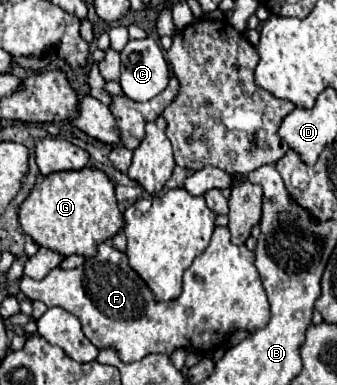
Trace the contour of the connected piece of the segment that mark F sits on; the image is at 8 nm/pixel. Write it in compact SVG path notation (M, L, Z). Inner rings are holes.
M216 228L210 246L184 272L184 292L174 300L174 304L156 302L148 286L144 286L142 278L130 268L126 254L118 252L108 242L100 244L96 256L88 260L88 266L80 266L74 270L54 268L42 280L32 280L30 276L22 276L20 290L30 300L42 300L46 306L60 306L72 312L80 320L82 332L88 336L88 340L98 350L110 346L116 348L122 362L138 362L152 352L172 354L178 348L190 348L204 354L208 350L216 350L232 330L258 330L264 328L270 320L270 304L266 300L266 292L262 288L258 270L254 266L254 252L246 250L244 246L232 244L228 228Z

